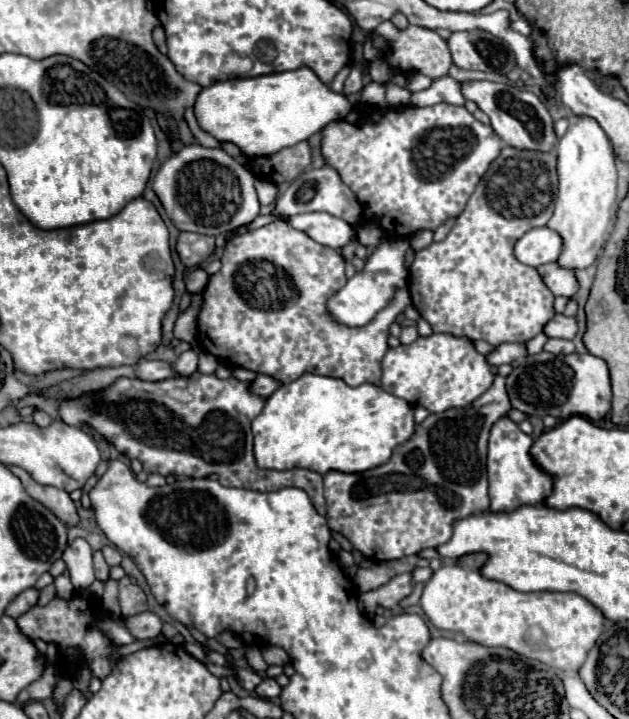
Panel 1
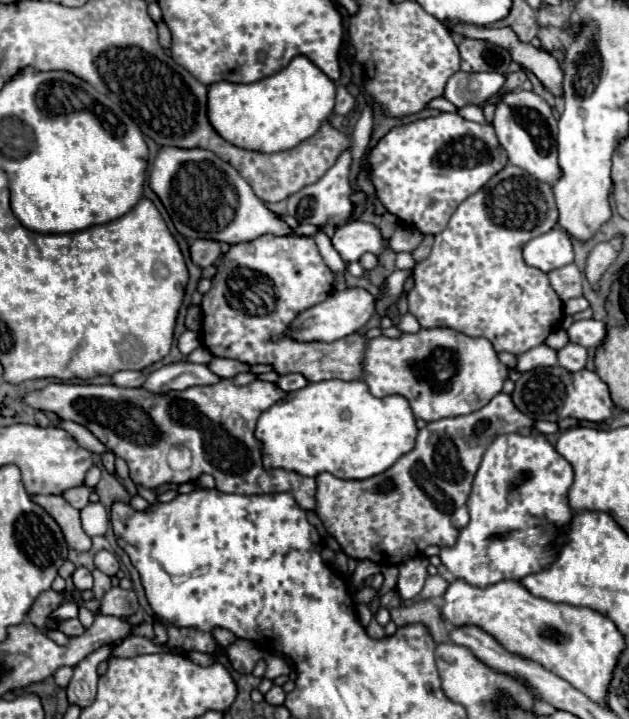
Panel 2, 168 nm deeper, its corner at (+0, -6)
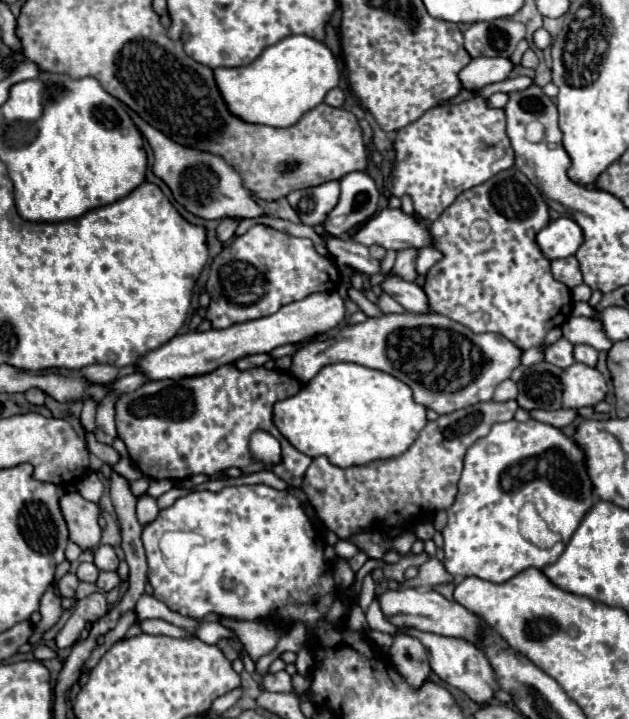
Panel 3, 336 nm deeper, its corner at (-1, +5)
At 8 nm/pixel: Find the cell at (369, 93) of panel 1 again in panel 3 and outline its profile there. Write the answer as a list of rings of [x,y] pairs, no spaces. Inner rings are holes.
[[[348,173],[342,181],[338,205],[328,215],[324,229],[336,237],[346,237],[364,225],[378,211],[378,189],[368,173]]]

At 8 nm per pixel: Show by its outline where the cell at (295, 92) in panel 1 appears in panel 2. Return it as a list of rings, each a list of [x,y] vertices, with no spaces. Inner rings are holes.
[[[297,56],[281,72],[253,84],[217,82],[209,86],[207,116],[227,142],[255,152],[291,150],[311,138],[335,108],[335,84],[305,56]]]

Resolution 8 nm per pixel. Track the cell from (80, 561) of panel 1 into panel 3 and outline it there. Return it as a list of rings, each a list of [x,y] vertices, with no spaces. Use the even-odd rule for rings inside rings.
[[[80,563],[78,571],[76,571],[78,579],[80,579],[80,581],[88,581],[88,583],[96,583],[98,573],[100,573],[100,571],[98,571],[98,567],[96,567],[94,563]]]

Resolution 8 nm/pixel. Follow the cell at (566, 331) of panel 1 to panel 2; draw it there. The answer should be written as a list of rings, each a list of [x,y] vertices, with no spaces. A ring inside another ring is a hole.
[[[577,320],[567,330],[567,336],[569,336],[569,342],[573,342],[573,344],[581,344],[585,348],[589,348],[589,346],[597,348],[605,338],[605,322]]]

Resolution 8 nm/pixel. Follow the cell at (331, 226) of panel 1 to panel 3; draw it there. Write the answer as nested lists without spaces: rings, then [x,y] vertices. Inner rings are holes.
[[[384,209],[366,221],[354,235],[354,239],[366,247],[382,245],[384,249],[424,249],[434,247],[434,237],[430,233],[428,221],[418,213],[404,213],[402,209]]]

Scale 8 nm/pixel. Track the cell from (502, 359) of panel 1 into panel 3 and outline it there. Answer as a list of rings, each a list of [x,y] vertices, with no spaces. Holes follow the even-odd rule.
[[[562,337],[560,341],[556,341],[554,345],[550,345],[550,347],[546,349],[546,361],[552,363],[552,365],[556,365],[556,367],[566,369],[568,365],[574,363],[572,349],[574,349],[574,345],[572,345],[568,339]]]

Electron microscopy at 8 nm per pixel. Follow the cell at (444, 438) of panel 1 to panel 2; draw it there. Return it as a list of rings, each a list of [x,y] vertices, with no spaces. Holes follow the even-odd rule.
[[[499,392],[491,398],[487,406],[481,410],[457,416],[443,418],[437,422],[429,422],[423,430],[419,430],[417,444],[411,452],[403,454],[389,470],[371,476],[367,480],[341,480],[329,472],[319,474],[317,480],[317,516],[323,522],[325,530],[341,544],[343,552],[355,560],[371,560],[379,566],[385,564],[403,564],[415,556],[419,556],[427,546],[449,548],[455,544],[455,536],[459,536],[459,528],[467,526],[467,496],[471,494],[471,480],[475,480],[475,472],[479,468],[479,460],[487,446],[495,440],[495,436],[517,432],[523,426],[531,428],[533,420],[519,412],[511,396]]]

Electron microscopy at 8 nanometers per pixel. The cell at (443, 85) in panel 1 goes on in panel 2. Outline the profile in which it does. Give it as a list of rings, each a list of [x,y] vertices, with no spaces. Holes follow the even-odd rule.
[[[467,106],[467,108],[459,108],[457,112],[459,112],[459,116],[463,116],[465,120],[473,120],[473,122],[481,122],[481,124],[485,124],[483,110],[481,110],[479,106]]]

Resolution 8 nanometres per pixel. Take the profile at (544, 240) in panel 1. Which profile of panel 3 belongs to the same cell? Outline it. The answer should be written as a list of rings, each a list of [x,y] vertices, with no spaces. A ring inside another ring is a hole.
[[[560,217],[556,221],[550,221],[538,233],[536,241],[548,259],[562,259],[578,251],[584,241],[584,233],[574,219]]]

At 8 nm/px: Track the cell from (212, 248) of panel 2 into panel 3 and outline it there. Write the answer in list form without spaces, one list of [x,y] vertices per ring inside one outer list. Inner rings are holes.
[[[224,219],[220,225],[218,225],[218,229],[216,229],[216,235],[218,235],[218,239],[222,241],[222,243],[226,243],[226,241],[230,241],[232,237],[234,237],[234,233],[236,233],[236,227],[238,227],[238,219]]]

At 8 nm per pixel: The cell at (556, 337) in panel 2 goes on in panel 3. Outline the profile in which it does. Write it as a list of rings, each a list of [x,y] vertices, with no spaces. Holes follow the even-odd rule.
[[[570,317],[564,325],[562,325],[564,337],[574,343],[586,343],[590,347],[594,347],[596,351],[608,351],[612,349],[612,341],[608,339],[600,319],[590,319],[590,317]]]

